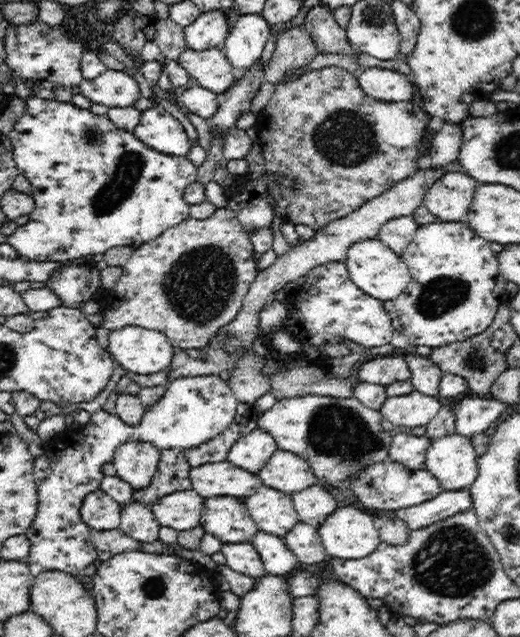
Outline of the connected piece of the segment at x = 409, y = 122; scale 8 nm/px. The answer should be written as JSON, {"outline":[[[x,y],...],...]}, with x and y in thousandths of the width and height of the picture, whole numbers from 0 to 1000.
{"outline":[[[625,104],[610,110],[590,110],[583,118],[565,126],[537,129],[525,146],[525,154],[510,171],[498,174],[492,181],[494,193],[487,212],[498,231],[510,254],[510,276],[519,279],[519,295],[513,303],[525,309],[531,327],[544,338],[546,349],[563,349],[569,352],[587,352],[600,359],[613,361],[625,352],[638,345],[660,342],[698,323],[704,317],[717,314],[723,308],[737,305],[748,295],[754,295],[763,286],[773,286],[788,279],[802,270],[802,248],[810,245],[810,221],[817,214],[819,201],[825,198],[829,184],[823,176],[813,176],[806,155],[779,160],[737,160],[729,155],[706,151],[706,146],[694,138],[685,115],[671,113],[654,104]]]}

